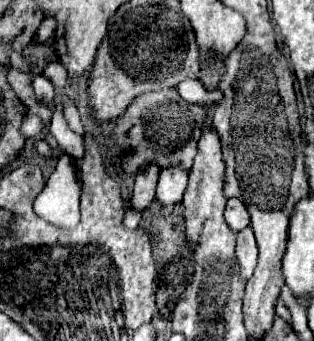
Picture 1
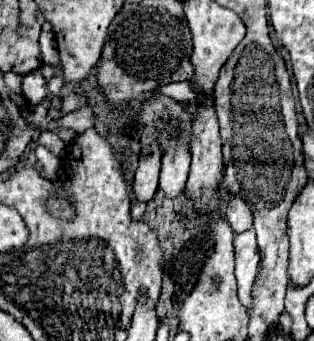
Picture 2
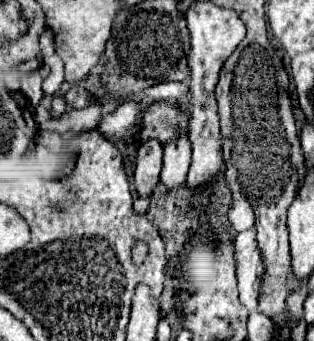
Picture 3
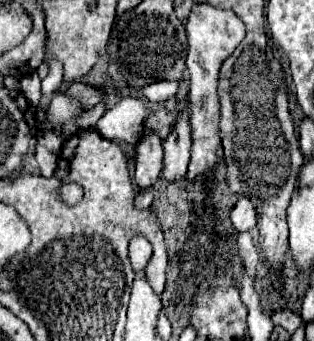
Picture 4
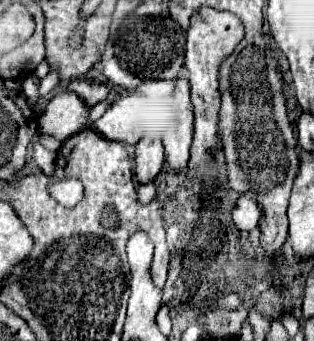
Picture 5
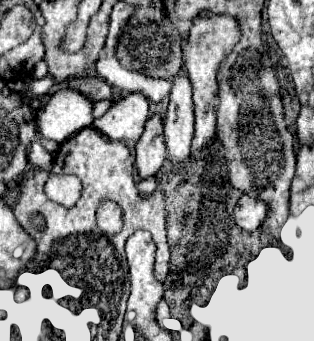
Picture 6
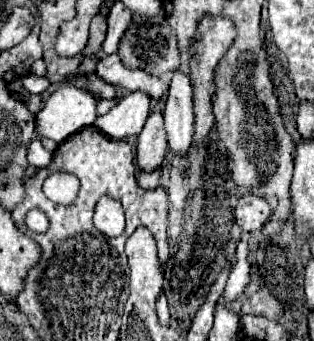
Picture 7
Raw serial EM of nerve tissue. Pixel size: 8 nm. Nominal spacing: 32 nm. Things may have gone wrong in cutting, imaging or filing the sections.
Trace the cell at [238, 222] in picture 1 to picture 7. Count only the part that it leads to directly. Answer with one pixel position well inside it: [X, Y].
[252, 212]

